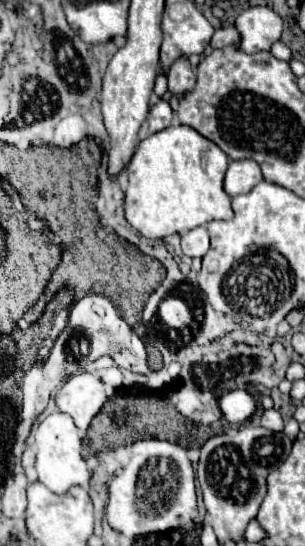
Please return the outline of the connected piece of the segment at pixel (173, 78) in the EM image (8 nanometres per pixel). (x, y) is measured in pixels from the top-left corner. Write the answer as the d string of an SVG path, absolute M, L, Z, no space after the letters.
M187 57L175 59L167 77L169 77L169 91L175 93L177 97L181 97L185 91L191 91L195 87L195 71L191 69Z

